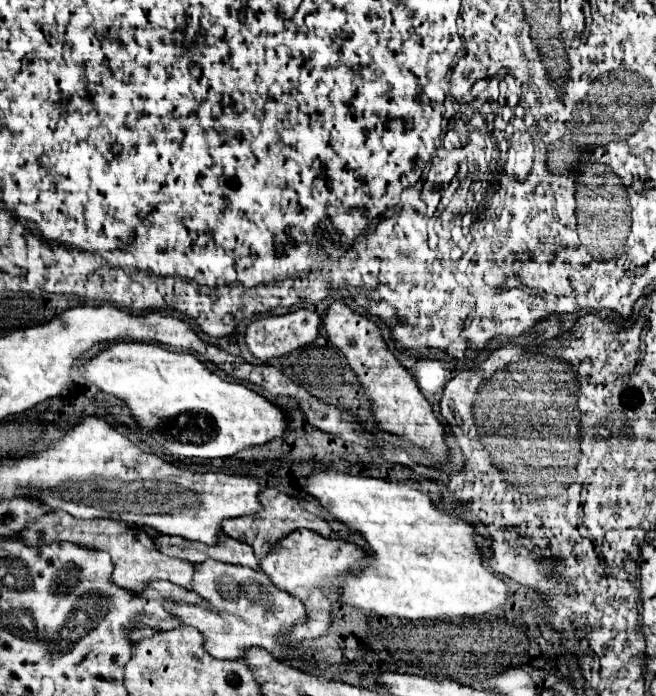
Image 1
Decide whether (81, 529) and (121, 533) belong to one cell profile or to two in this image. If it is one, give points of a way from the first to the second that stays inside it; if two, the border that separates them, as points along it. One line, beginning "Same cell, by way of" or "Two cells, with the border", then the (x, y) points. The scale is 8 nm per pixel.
Same cell, by way of (102, 530)

